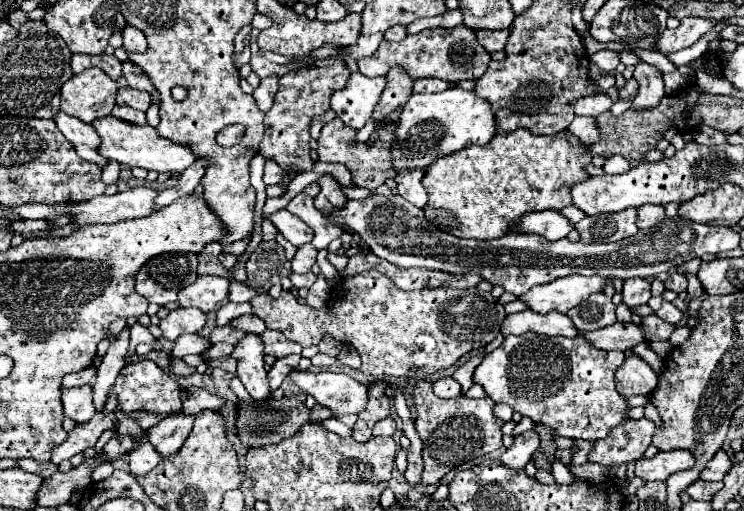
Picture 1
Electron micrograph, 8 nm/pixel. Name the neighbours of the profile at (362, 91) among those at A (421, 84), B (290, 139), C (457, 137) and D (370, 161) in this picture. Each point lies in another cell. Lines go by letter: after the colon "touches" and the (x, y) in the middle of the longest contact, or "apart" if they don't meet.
A: apart
B: touches (338, 89)
C: apart
D: touches (345, 124)

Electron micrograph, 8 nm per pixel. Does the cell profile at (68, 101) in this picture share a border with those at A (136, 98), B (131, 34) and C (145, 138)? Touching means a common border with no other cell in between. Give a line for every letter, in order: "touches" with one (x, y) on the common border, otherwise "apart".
A: touches (115, 97)
B: apart
C: touches (100, 117)

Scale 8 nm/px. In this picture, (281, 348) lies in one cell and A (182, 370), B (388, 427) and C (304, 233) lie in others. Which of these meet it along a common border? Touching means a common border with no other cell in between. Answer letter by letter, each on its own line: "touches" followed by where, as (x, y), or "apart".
A: apart
B: apart
C: apart

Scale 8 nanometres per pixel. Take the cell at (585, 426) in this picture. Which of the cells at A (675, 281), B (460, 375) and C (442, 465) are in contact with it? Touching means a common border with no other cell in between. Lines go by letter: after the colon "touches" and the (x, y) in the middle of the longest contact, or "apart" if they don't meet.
A: apart
B: touches (475, 368)
C: touches (492, 399)

